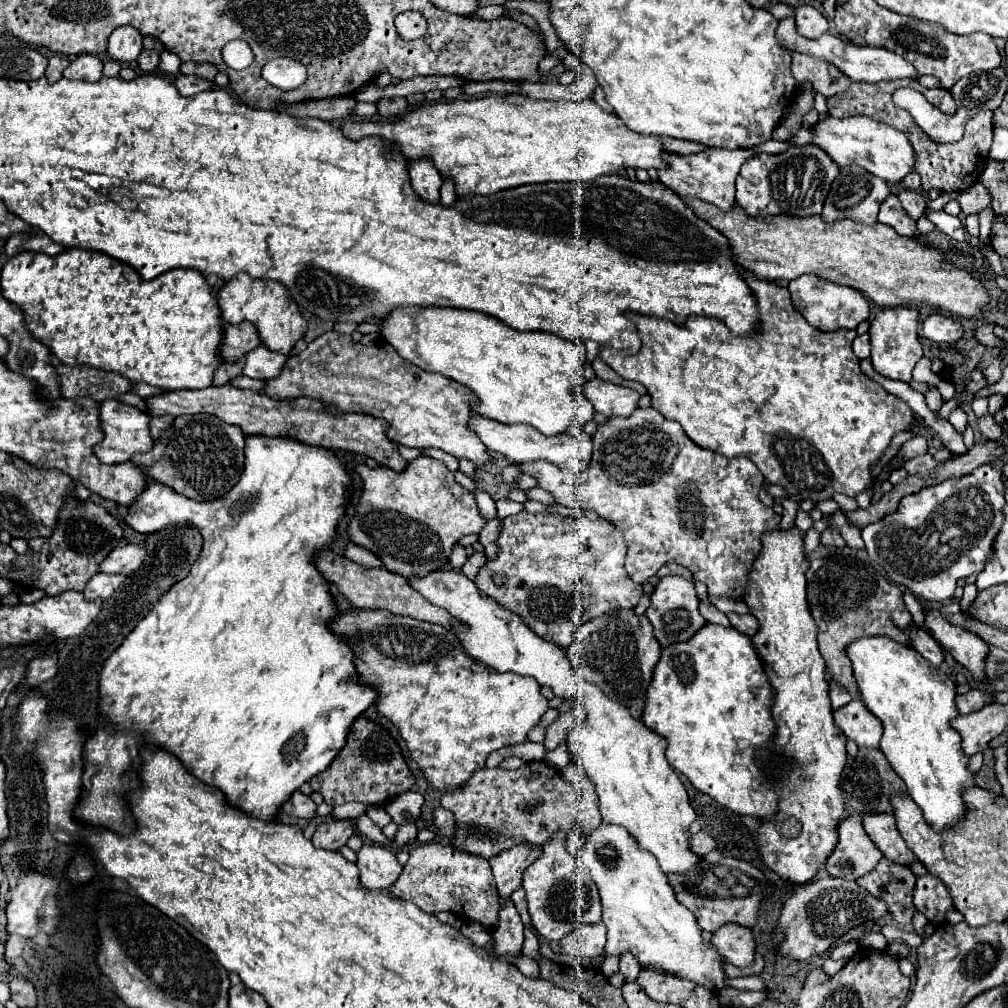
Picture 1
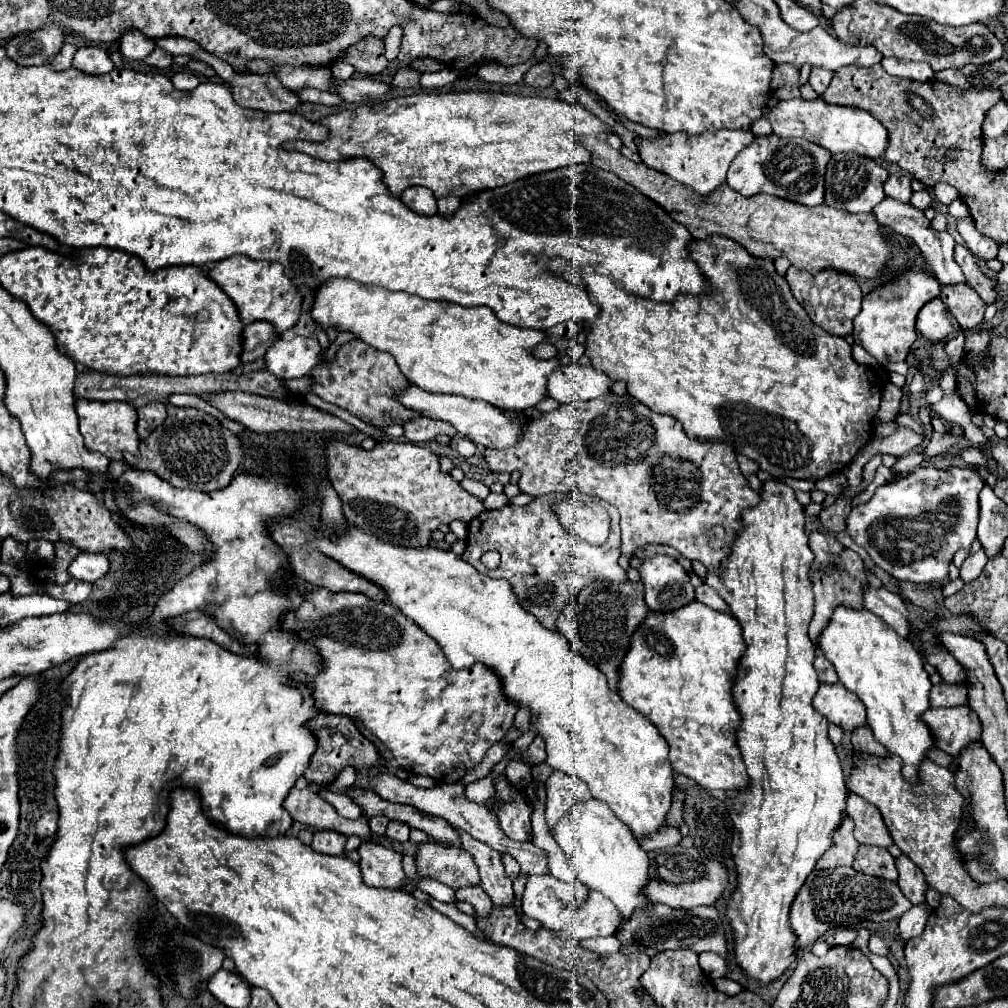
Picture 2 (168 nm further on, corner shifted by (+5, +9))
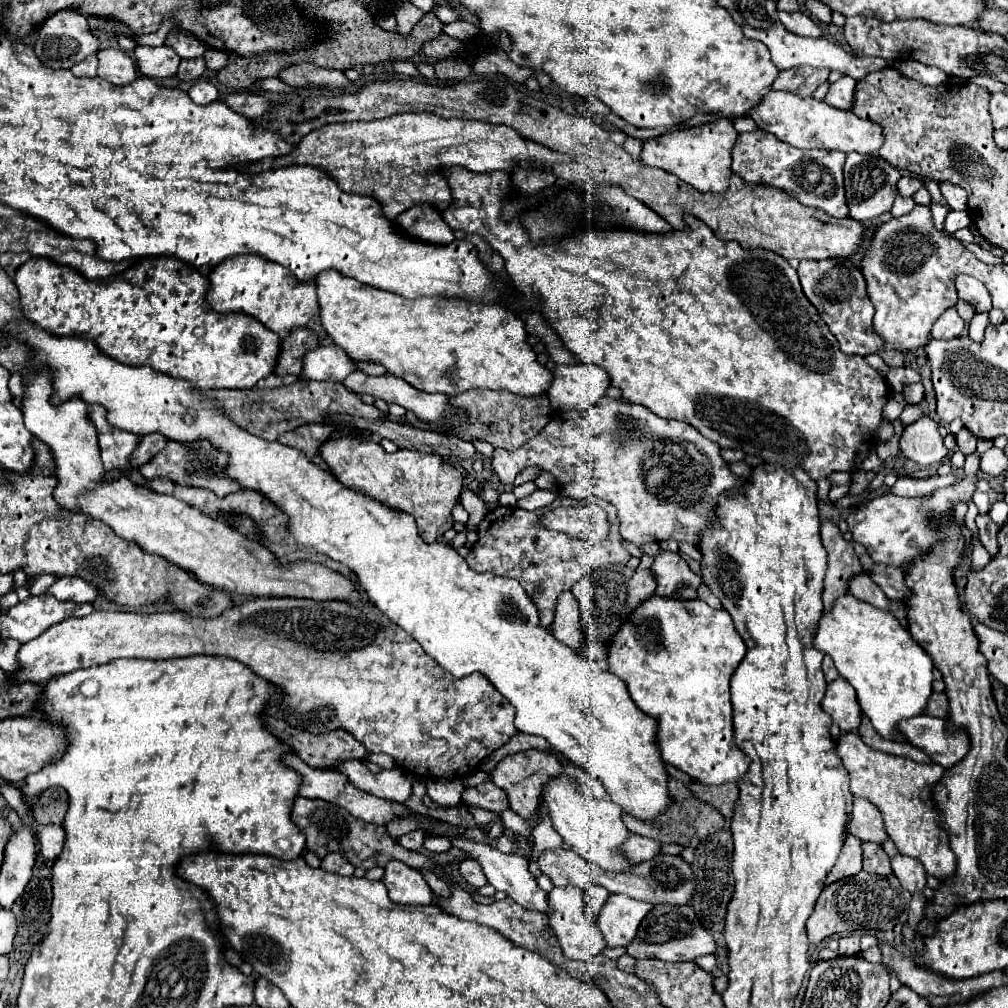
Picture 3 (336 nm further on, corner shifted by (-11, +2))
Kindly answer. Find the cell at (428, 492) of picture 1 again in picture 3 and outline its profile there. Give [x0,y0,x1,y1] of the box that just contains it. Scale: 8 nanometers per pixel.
[320,437,462,543]

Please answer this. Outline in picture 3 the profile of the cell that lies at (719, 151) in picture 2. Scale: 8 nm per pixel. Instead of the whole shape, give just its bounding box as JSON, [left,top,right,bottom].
[642,119,738,193]

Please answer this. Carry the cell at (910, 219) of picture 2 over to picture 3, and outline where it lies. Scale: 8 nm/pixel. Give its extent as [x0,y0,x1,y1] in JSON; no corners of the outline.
[956,275,992,313]

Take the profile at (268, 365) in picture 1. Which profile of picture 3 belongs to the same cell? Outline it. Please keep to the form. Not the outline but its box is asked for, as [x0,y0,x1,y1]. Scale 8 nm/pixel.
[302,345,358,383]

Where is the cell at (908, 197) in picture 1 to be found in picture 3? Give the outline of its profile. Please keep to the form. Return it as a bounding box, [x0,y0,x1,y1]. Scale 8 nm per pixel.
[898,173,922,197]

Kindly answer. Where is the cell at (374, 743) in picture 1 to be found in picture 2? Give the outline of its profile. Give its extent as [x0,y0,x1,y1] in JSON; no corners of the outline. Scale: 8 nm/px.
[304,712,382,784]

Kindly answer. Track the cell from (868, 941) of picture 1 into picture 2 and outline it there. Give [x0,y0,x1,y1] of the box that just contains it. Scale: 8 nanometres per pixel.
[834,928,858,946]

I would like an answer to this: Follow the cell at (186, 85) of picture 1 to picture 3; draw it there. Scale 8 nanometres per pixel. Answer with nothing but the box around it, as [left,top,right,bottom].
[188,81,218,105]

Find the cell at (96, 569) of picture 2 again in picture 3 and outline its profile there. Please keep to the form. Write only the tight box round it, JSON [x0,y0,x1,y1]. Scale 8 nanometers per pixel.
[44,577,98,603]

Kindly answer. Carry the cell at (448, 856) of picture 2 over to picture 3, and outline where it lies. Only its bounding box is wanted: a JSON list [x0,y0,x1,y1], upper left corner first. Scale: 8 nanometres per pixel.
[460,859,486,887]

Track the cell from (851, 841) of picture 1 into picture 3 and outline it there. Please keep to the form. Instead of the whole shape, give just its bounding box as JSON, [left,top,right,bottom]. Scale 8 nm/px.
[826,835,862,883]

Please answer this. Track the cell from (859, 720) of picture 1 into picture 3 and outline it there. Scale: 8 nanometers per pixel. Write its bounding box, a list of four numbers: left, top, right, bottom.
[820,677,860,731]

